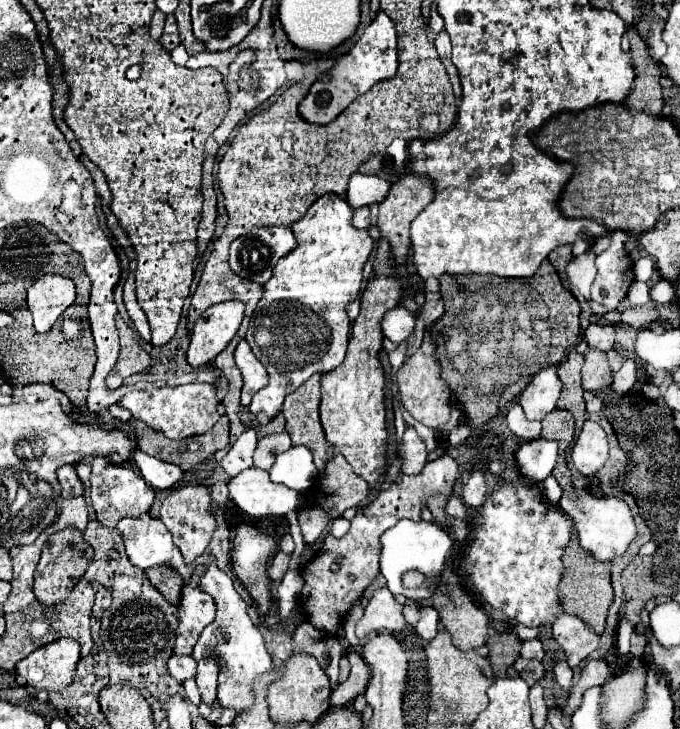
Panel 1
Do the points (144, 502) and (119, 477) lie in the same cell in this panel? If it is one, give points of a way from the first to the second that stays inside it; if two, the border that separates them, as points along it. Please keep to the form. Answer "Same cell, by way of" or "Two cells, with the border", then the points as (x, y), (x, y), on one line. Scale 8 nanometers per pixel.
Same cell, by way of (131, 491)

